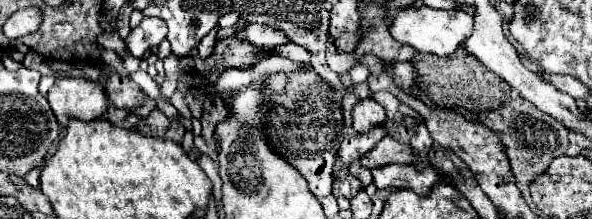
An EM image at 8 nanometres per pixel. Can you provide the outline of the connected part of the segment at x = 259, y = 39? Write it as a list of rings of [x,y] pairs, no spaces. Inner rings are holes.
[[[255,24],[255,30],[253,30],[253,26],[245,26],[245,28],[237,30],[233,36],[245,38],[247,42],[255,40],[255,46],[275,46],[275,44],[287,42],[287,38],[281,30],[277,30],[273,26],[263,26],[263,24]]]

